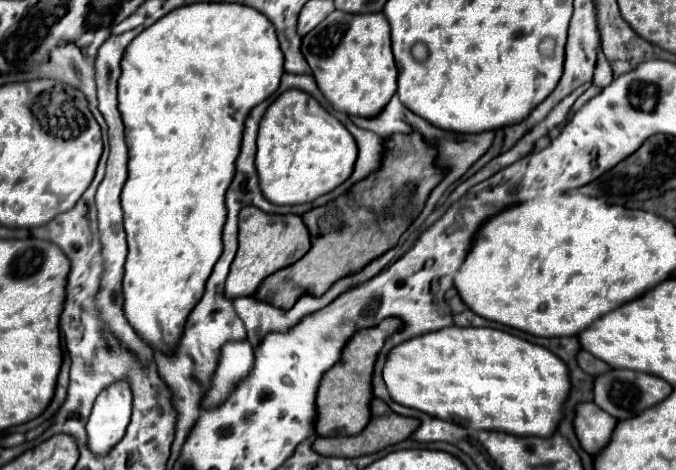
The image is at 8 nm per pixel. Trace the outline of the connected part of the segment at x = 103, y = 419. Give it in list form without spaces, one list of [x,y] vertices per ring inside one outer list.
[[[116,381],[104,389],[94,405],[94,419],[88,423],[88,447],[94,453],[108,453],[130,423],[132,391],[128,381]]]

